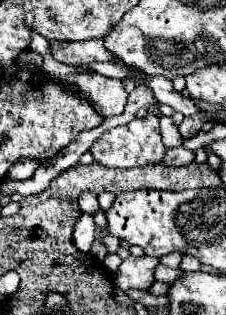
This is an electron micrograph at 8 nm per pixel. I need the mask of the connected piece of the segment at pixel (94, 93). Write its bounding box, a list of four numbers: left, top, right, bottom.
[75,74,127,118]

